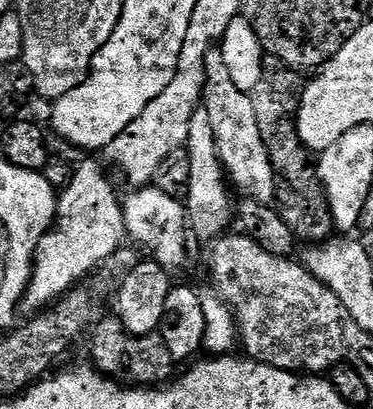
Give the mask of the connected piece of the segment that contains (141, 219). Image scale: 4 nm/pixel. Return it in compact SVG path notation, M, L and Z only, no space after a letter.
M139 187L128 197L122 198L123 218L127 237L136 246L148 249L150 256L162 269L175 275L187 261L187 233L189 237L189 218L184 202L177 197L165 195L165 191L154 187Z

